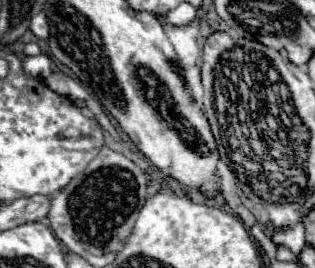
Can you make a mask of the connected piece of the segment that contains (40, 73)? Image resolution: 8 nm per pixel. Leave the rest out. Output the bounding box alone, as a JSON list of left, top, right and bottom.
[23,55,51,79]

